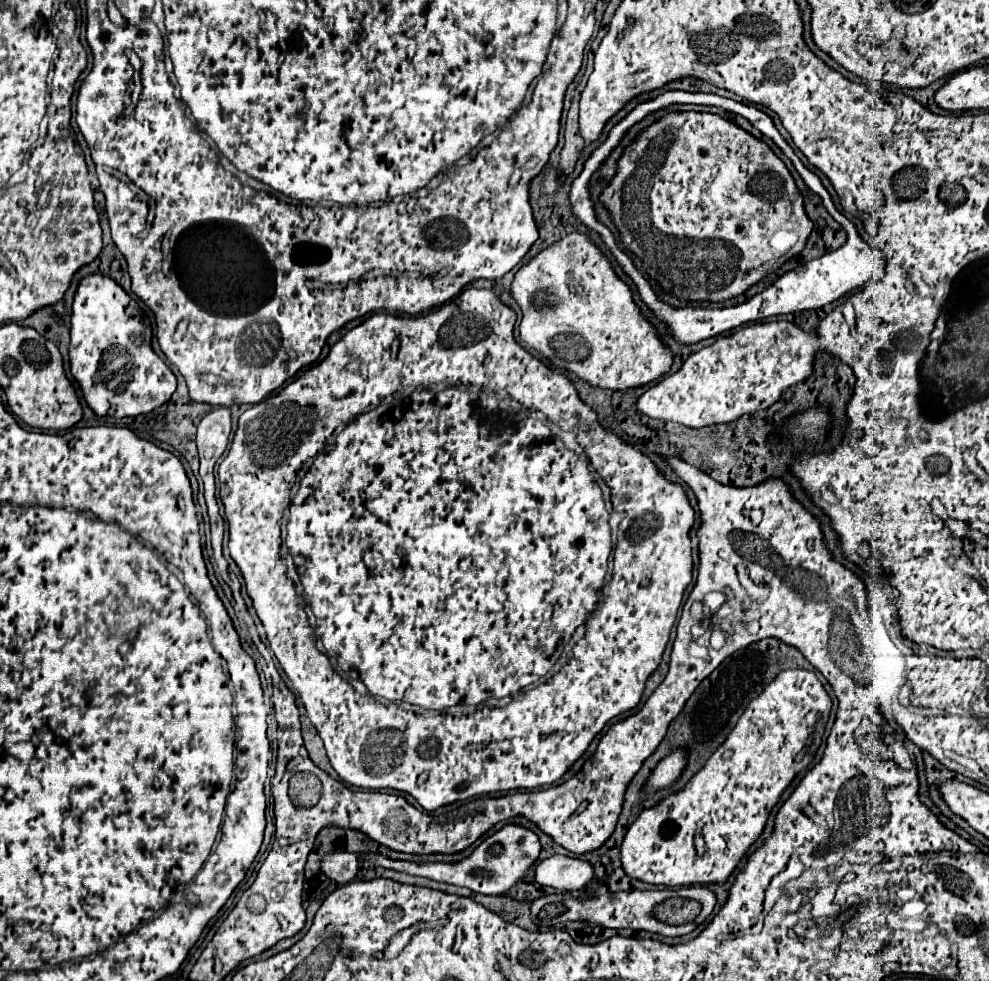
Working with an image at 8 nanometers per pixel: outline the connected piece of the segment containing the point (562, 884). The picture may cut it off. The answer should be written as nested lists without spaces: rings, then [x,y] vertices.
[[[555,854],[547,860],[543,860],[537,866],[535,880],[541,886],[551,886],[557,890],[583,890],[595,876],[593,864],[579,856],[563,856]]]

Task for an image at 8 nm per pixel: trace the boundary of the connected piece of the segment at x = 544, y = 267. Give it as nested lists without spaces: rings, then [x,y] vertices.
[[[567,234],[523,264],[511,282],[511,298],[519,304],[523,316],[519,324],[521,340],[541,352],[555,368],[569,370],[595,388],[627,390],[645,386],[671,368],[673,354],[659,342],[655,328],[641,318],[629,286],[617,278],[611,262],[585,234]]]

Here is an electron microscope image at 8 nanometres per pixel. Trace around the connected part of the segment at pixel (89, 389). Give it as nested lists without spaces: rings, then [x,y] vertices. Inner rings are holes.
[[[93,272],[77,286],[71,314],[71,342],[69,342],[69,368],[79,382],[87,406],[97,416],[139,416],[165,404],[175,392],[177,380],[171,368],[151,348],[151,322],[141,312],[139,304],[107,274]]]

